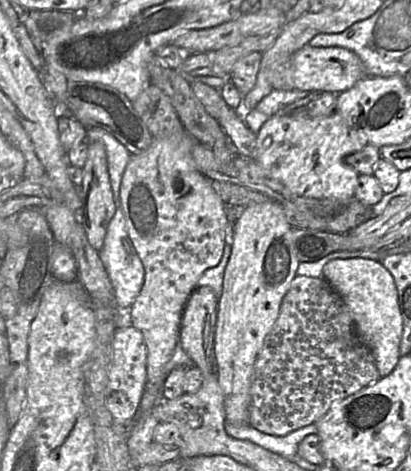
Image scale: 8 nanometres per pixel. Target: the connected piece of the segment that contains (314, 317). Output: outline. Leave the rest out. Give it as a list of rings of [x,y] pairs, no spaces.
[[[297,274],[254,364],[249,424],[266,434],[287,435],[315,423],[333,403],[380,378],[371,351],[355,335],[344,301],[323,278]]]

